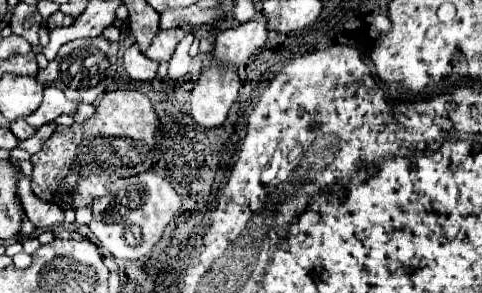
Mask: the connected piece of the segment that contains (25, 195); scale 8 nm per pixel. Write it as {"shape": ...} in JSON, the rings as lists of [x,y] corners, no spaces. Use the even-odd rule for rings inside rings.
{"shape":[[[30,160],[20,162],[20,166],[24,170],[24,178],[18,182],[18,196],[20,196],[22,208],[24,208],[26,216],[30,218],[30,222],[40,230],[54,228],[54,226],[62,224],[64,222],[62,208],[58,208],[56,204],[48,204],[44,200],[38,200],[38,196],[32,194],[32,188],[30,188],[30,174],[32,174]]]}

